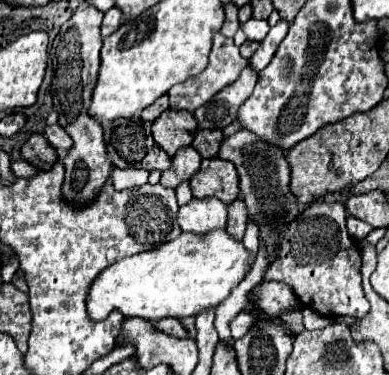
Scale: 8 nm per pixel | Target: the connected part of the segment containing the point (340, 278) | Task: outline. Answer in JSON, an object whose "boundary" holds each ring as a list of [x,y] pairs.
{"boundary":[[[316,201],[280,233],[280,249],[276,249],[276,261],[266,269],[264,281],[286,283],[304,307],[320,315],[350,315],[360,319],[370,311],[370,303],[362,291],[360,257],[360,245],[346,229],[344,203]]]}

